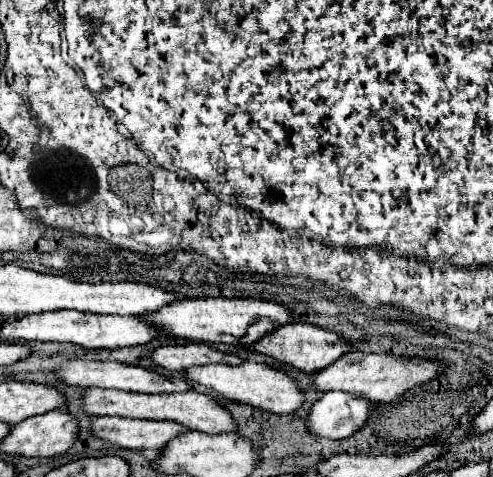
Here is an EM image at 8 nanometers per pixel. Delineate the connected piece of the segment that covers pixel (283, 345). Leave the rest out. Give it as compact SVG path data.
M289 322L289 324L283 324L267 334L263 334L259 338L259 342L251 344L249 346L251 352L257 352L257 354L265 354L265 356L271 356L275 358L277 362L283 362L287 366L293 366L297 370L305 370L305 372L317 372L325 366L329 366L331 362L335 362L335 358L339 358L343 352L349 350L347 342L333 334L333 332L327 332L323 328L317 328L313 324L301 324L301 322Z

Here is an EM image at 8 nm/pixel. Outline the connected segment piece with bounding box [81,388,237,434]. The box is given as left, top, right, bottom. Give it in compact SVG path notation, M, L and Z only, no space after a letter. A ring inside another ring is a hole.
M87 388L83 392L83 410L91 416L121 416L121 418L143 418L143 420L171 420L189 430L205 432L205 434L221 434L237 430L231 414L223 410L213 398L199 394L195 390L179 392L179 394L133 394L133 392L119 392L119 390L103 390L103 388Z

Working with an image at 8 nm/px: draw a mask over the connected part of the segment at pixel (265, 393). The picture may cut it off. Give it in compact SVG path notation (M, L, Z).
M243 362L239 366L229 366L229 364L193 366L193 368L185 370L185 378L193 384L211 388L215 394L223 396L229 402L247 404L247 406L253 406L253 408L259 408L265 412L273 412L273 414L293 412L303 402L303 392L297 386L297 382L293 382L285 372L273 370L261 362Z

